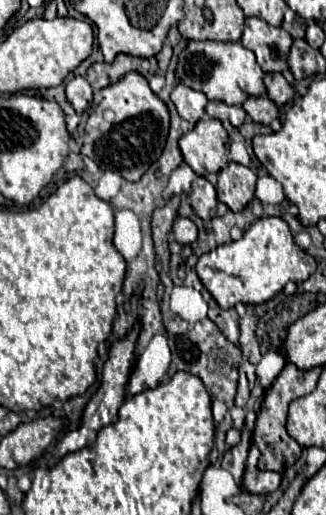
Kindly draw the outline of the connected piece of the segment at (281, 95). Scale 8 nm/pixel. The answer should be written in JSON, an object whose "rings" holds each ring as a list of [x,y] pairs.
{"rings":[[[266,74],[264,84],[268,90],[268,98],[272,98],[272,102],[276,102],[278,106],[286,104],[294,96],[294,88],[286,82],[282,74]]]}

